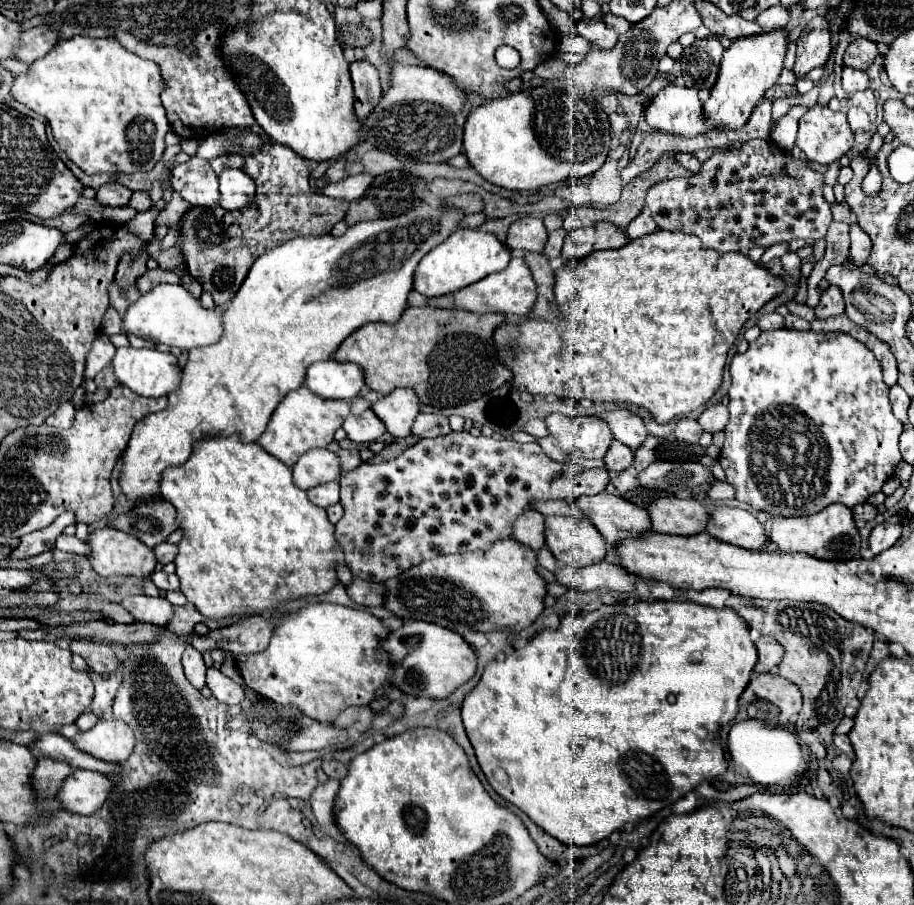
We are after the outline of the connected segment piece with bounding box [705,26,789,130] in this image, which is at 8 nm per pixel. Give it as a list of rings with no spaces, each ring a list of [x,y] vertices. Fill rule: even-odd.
[[[777,26],[771,32],[745,36],[731,42],[731,46],[723,52],[721,70],[715,86],[711,88],[711,96],[705,100],[705,114],[709,114],[713,122],[721,122],[721,128],[737,130],[749,120],[755,102],[763,98],[765,90],[769,90],[777,82],[783,70],[783,60],[789,44],[787,38],[789,38],[789,28]]]

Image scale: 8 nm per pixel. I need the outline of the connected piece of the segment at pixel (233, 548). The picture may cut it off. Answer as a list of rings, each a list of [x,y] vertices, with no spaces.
[[[229,436],[229,438],[205,438],[199,440],[195,444],[193,456],[177,468],[169,468],[163,472],[161,478],[161,496],[165,502],[171,502],[177,508],[177,520],[179,520],[179,528],[183,528],[183,540],[179,542],[179,554],[177,554],[174,564],[176,567],[175,574],[180,580],[180,590],[187,596],[187,600],[205,616],[211,620],[221,620],[221,618],[235,618],[235,616],[245,616],[245,614],[263,614],[267,610],[273,610],[277,606],[281,606],[283,602],[289,600],[297,600],[303,596],[319,596],[329,592],[337,582],[337,566],[345,564],[343,558],[343,550],[335,540],[335,526],[327,520],[327,514],[323,508],[315,506],[313,502],[309,502],[307,492],[303,492],[301,488],[297,488],[291,482],[291,468],[285,466],[281,460],[273,458],[271,454],[267,454],[265,450],[261,450],[261,446],[257,442],[251,444],[243,444],[239,442],[237,436]]]

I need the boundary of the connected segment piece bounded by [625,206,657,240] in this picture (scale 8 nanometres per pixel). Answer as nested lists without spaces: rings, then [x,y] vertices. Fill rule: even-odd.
[[[645,206],[643,212],[625,228],[625,234],[633,240],[633,238],[641,238],[641,236],[645,236],[645,234],[651,234],[651,232],[655,232],[655,230],[657,230],[657,224],[653,222],[653,218],[651,218],[651,214],[649,214],[649,208]]]

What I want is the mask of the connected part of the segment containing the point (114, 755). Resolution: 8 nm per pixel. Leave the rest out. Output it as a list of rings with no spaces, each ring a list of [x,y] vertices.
[[[99,720],[91,730],[79,732],[75,746],[87,754],[95,754],[107,762],[125,762],[133,748],[135,736],[133,730],[121,720]]]

